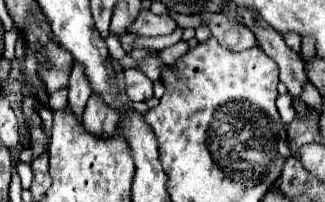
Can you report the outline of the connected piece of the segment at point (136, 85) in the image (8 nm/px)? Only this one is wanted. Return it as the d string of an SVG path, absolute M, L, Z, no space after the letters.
M138 68L124 70L124 80L126 80L126 94L132 102L144 102L152 98L152 80Z

